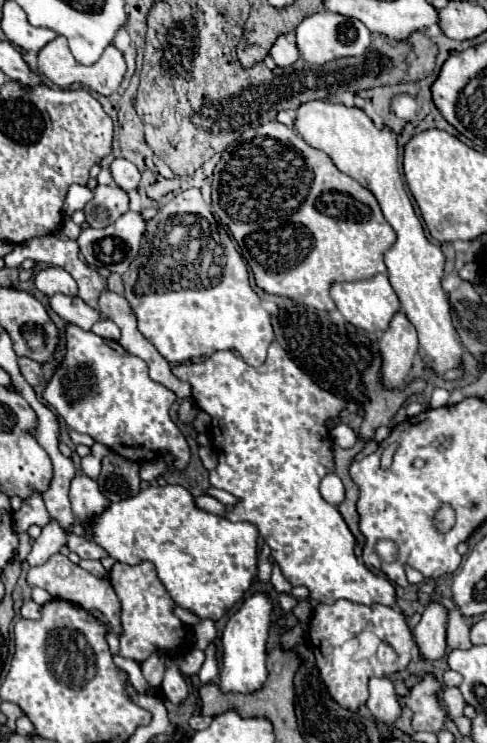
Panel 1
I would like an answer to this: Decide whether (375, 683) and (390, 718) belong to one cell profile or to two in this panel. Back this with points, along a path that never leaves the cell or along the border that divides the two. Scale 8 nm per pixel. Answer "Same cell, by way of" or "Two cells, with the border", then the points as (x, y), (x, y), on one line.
Same cell, by way of (385, 701)

